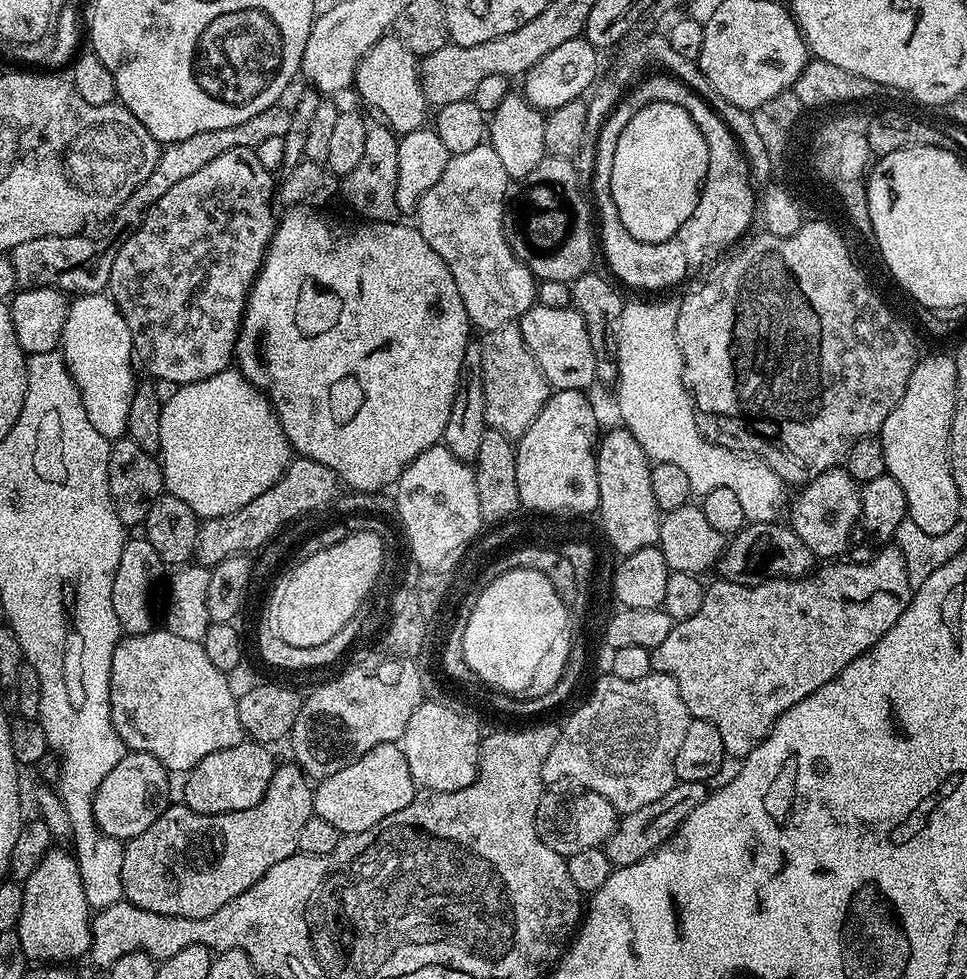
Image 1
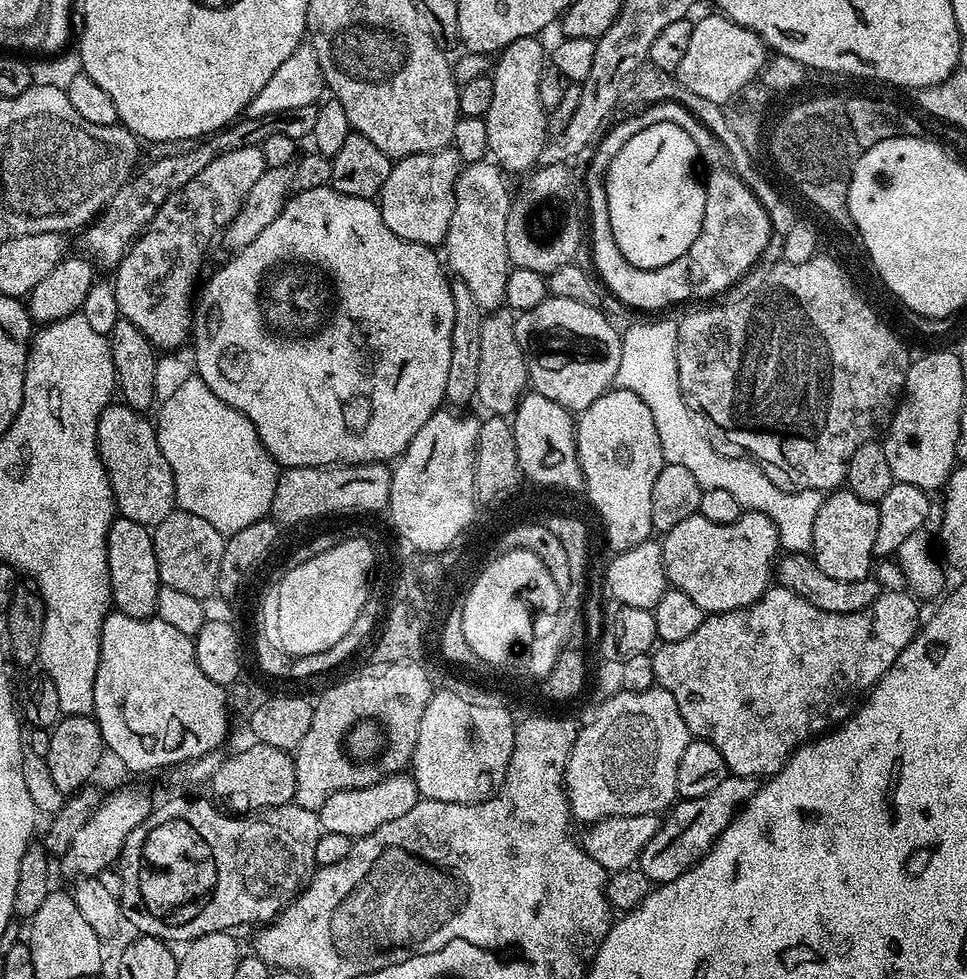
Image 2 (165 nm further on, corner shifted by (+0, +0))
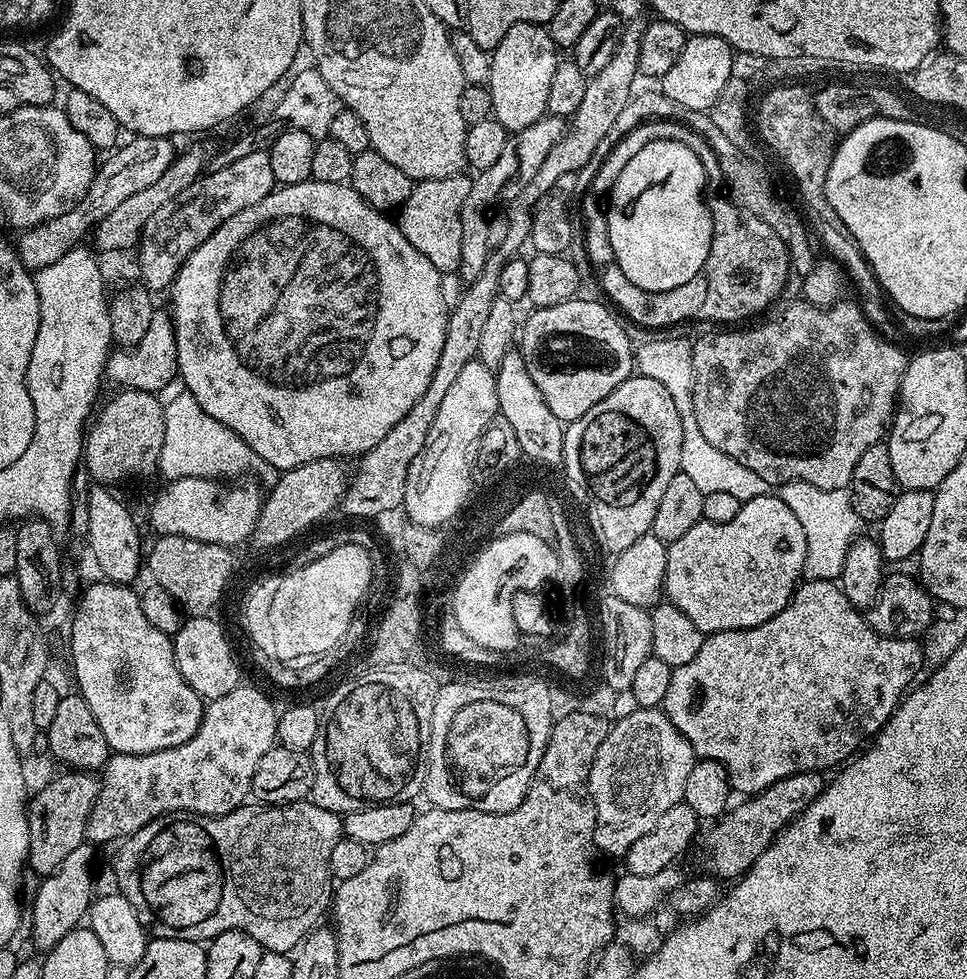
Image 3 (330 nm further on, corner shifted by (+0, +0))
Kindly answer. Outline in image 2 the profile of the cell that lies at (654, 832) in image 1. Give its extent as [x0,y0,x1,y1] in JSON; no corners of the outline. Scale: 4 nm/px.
[638,775,758,885]

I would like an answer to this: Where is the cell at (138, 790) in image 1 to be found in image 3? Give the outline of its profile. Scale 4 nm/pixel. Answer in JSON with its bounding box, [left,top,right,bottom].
[32,842,93,950]

